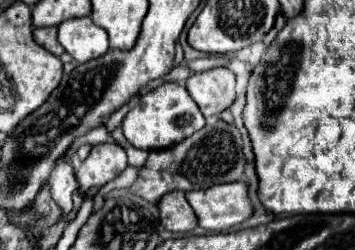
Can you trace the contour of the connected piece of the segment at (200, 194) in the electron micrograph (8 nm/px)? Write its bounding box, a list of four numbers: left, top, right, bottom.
[186,182,252,232]

